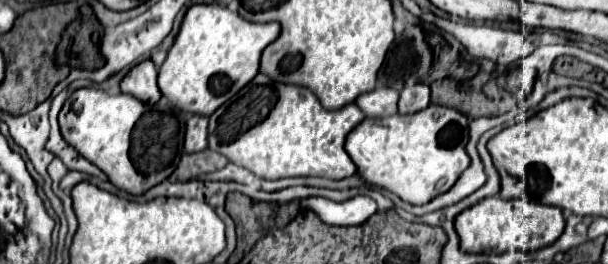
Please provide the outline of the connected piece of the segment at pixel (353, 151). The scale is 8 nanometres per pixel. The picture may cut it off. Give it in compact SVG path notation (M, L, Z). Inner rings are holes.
M429 105L413 115L391 115L363 119L345 141L345 151L357 165L357 173L371 185L381 185L403 201L425 205L449 191L471 159L465 151L469 141L469 119L461 111L443 105Z

